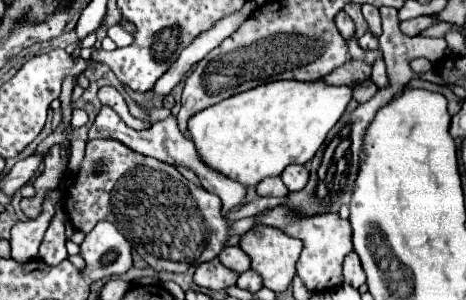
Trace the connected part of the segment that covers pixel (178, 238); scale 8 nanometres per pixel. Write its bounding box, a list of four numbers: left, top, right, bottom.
[68,139,230,273]

